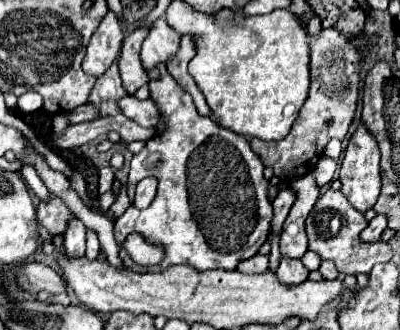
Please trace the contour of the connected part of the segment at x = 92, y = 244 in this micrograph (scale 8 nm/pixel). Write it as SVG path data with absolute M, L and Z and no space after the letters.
M87 229L87 259L95 259L99 255L99 239L97 239L97 233L93 229Z

